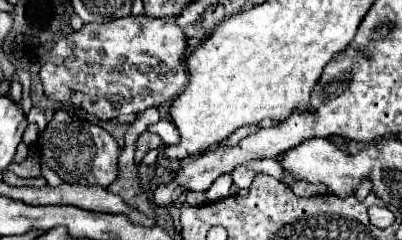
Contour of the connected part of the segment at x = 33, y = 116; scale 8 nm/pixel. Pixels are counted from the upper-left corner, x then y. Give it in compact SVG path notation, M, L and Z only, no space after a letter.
M32 107L27 116L27 120L29 123L37 123L39 127L39 141L41 141L41 136L47 126L47 120L44 112L36 107Z

